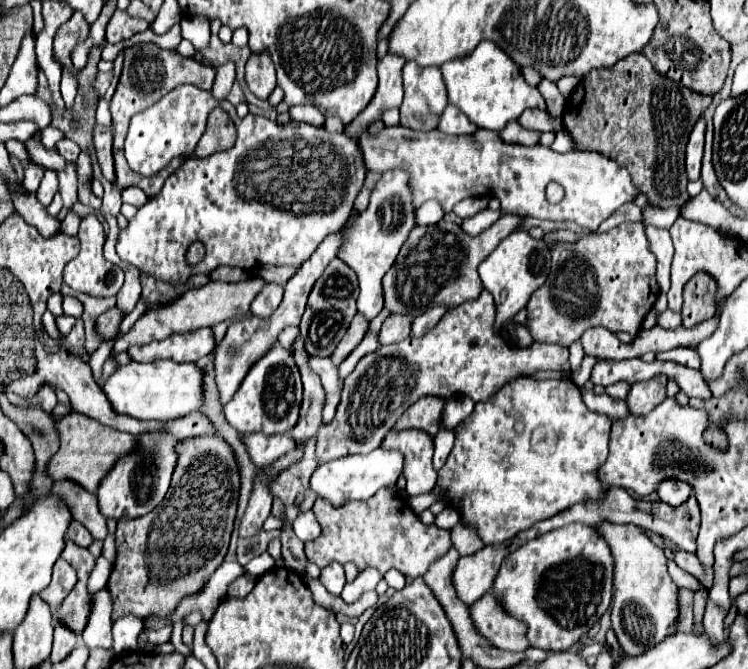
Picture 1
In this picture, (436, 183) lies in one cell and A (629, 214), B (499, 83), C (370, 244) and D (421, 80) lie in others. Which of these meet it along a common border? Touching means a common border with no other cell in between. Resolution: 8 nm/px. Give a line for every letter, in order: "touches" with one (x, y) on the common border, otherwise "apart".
A: touches (612, 213)
B: touches (489, 129)
C: touches (409, 181)
D: touches (416, 130)

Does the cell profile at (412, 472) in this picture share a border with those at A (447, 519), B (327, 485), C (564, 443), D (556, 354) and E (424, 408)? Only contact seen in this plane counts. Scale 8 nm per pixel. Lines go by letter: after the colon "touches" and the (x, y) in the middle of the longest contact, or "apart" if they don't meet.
A: apart
B: touches (400, 452)
C: touches (435, 482)
D: touches (385, 438)
E: touches (413, 429)

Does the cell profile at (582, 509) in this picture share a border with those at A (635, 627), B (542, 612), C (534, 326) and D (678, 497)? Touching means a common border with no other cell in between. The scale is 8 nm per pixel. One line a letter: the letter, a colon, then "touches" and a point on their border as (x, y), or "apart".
A: touches (621, 523)
B: touches (576, 522)
C: apart
D: touches (675, 506)

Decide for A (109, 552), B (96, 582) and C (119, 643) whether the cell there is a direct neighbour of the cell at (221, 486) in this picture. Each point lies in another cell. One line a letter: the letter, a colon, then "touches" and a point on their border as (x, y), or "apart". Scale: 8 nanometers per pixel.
A: touches (116, 549)
B: touches (109, 576)
C: touches (129, 614)

